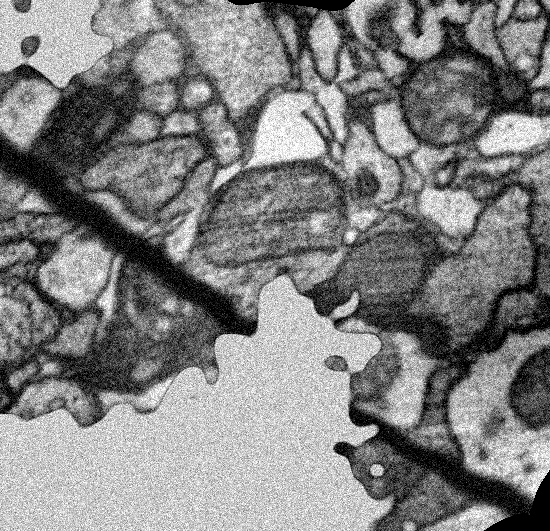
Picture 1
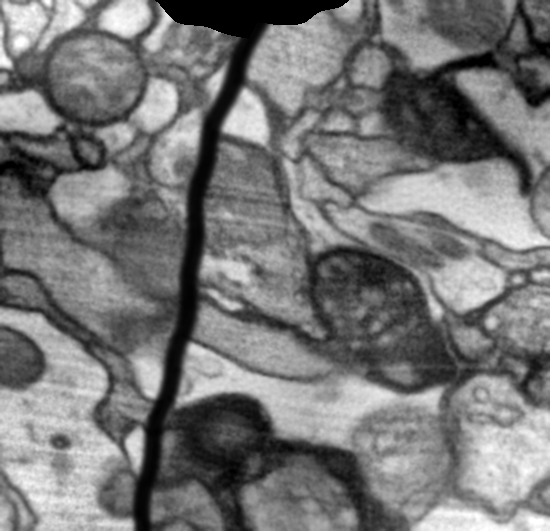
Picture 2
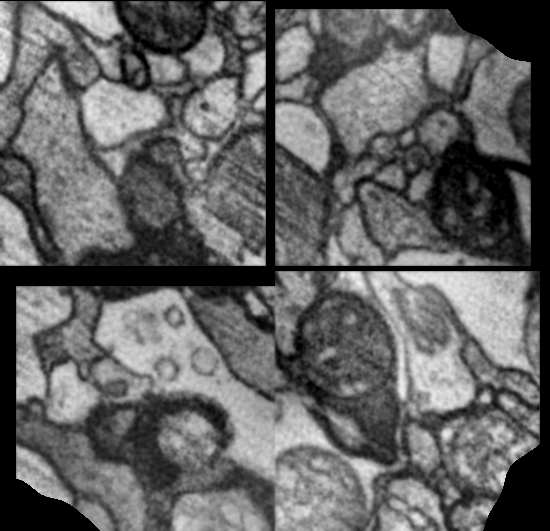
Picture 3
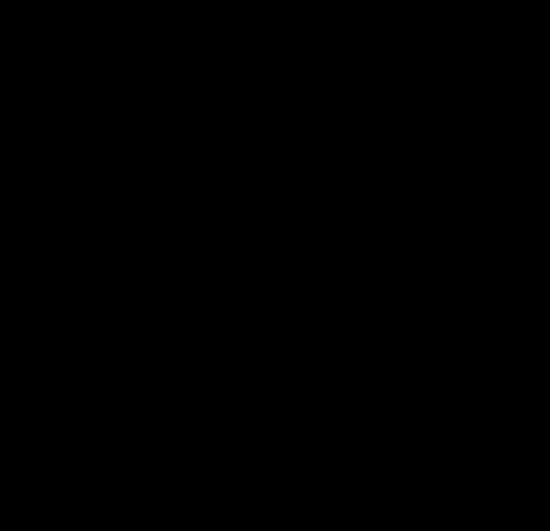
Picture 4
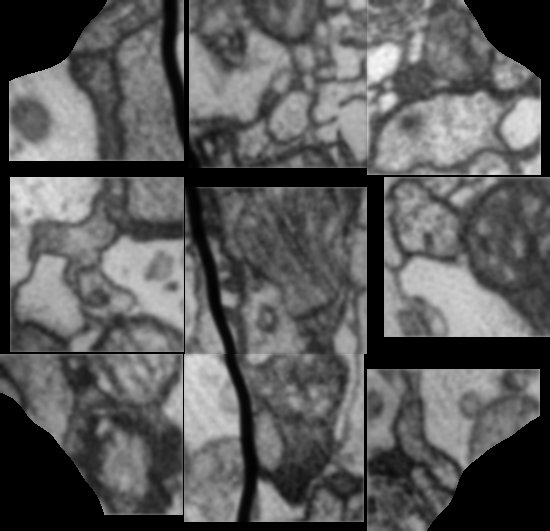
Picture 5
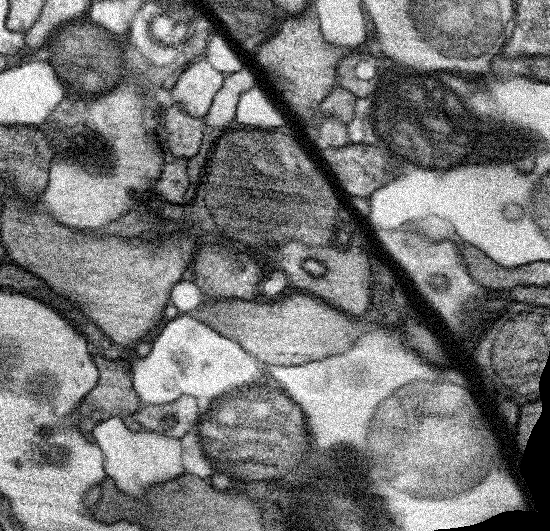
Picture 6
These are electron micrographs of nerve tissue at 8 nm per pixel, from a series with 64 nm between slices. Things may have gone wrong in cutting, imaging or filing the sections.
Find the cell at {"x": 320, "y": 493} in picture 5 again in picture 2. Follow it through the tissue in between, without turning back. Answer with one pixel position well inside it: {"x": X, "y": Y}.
{"x": 469, "y": 341}

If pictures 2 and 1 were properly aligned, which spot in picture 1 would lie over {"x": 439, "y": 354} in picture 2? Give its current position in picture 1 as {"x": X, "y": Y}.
{"x": 102, "y": 354}

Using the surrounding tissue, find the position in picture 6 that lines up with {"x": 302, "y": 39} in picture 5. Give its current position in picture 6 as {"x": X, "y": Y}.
{"x": 129, "y": 74}

